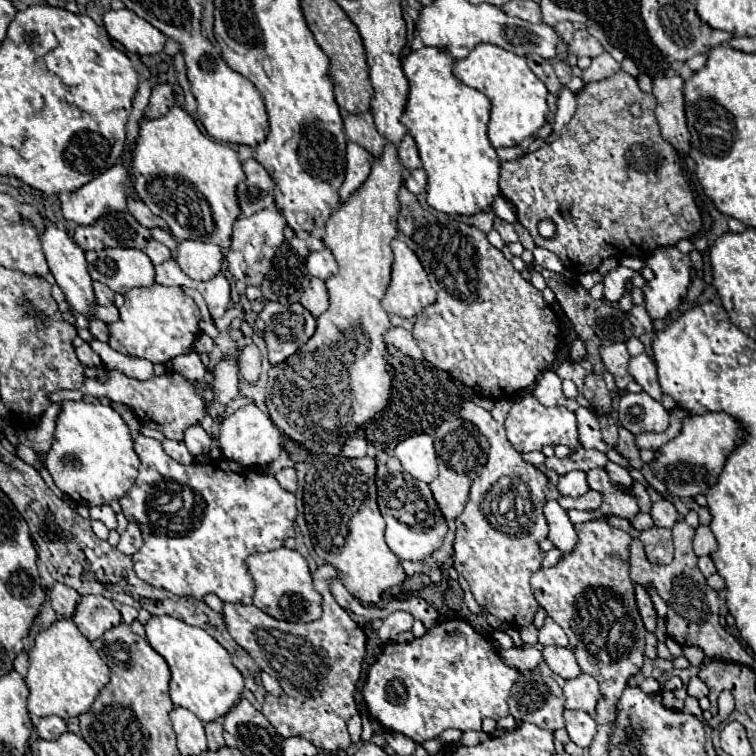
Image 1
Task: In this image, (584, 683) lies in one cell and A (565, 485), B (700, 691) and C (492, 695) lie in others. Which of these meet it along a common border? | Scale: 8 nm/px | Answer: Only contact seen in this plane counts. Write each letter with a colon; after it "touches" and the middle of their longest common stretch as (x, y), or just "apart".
A: apart
B: apart
C: apart

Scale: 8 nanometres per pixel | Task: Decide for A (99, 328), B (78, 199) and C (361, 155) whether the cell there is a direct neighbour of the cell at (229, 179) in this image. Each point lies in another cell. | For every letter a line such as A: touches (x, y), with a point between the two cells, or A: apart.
A: apart
B: touches (131, 184)
C: apart

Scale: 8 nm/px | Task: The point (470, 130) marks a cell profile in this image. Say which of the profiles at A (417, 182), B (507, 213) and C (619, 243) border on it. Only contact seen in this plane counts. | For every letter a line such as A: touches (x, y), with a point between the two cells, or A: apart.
A: touches (426, 178)
B: touches (493, 202)
C: touches (499, 178)

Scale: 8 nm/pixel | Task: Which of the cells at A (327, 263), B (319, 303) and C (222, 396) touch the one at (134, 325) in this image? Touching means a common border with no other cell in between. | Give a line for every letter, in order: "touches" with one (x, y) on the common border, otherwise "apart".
A: apart
B: apart
C: apart

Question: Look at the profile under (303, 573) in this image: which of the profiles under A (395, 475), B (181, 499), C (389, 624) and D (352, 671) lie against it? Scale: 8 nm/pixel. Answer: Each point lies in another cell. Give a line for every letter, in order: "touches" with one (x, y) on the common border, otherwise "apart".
A: apart
B: touches (250, 573)
C: apart
D: touches (295, 621)

